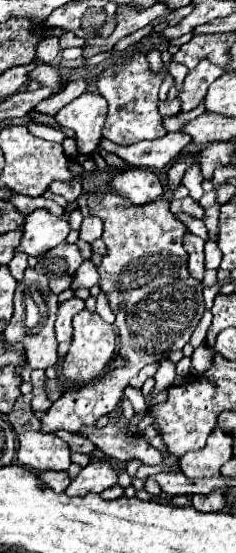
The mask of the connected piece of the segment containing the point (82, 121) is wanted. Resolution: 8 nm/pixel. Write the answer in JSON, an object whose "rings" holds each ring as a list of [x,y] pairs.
{"rings":[[[83,93],[67,107],[63,107],[55,121],[67,129],[75,131],[77,149],[81,155],[89,157],[101,141],[101,129],[107,117],[107,101],[99,93]]]}

